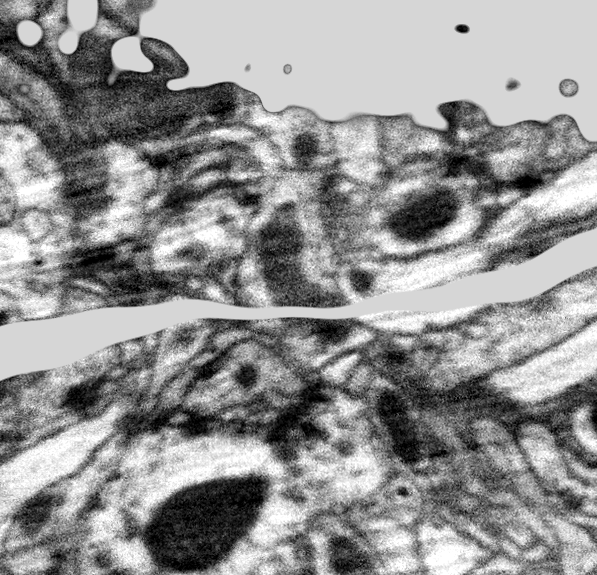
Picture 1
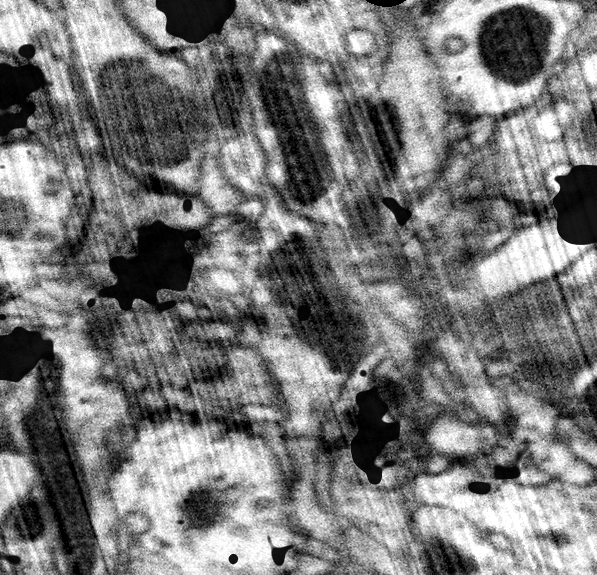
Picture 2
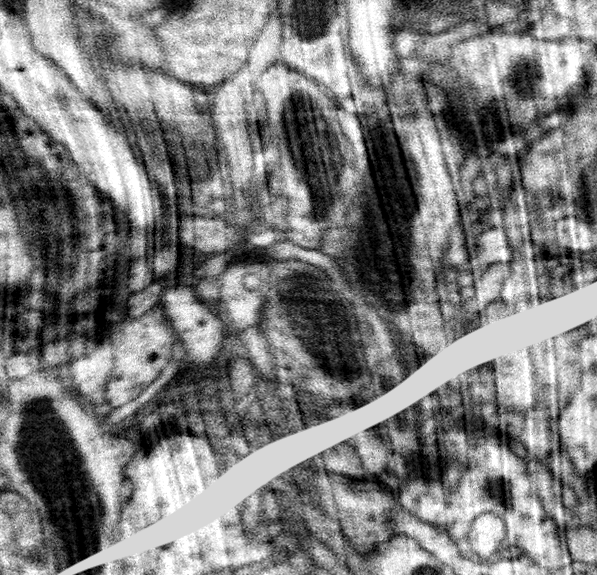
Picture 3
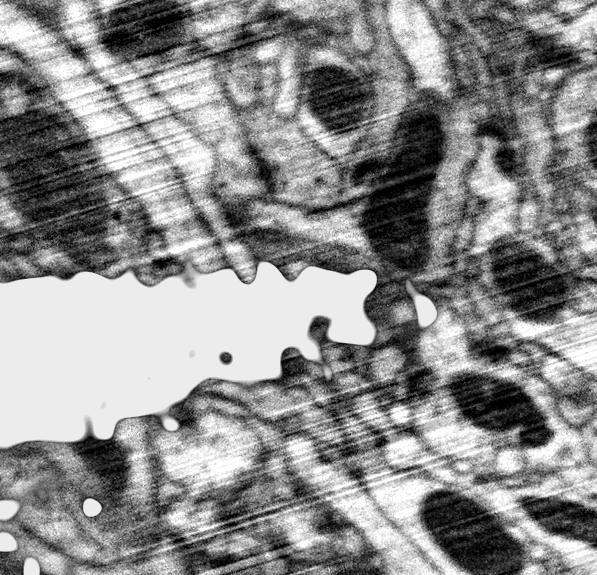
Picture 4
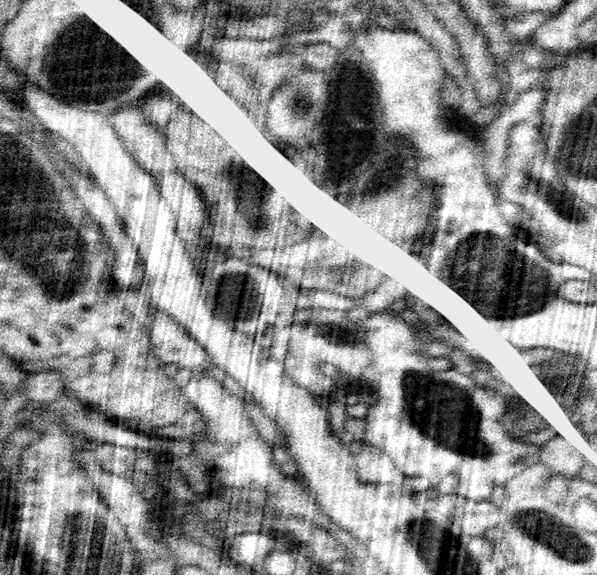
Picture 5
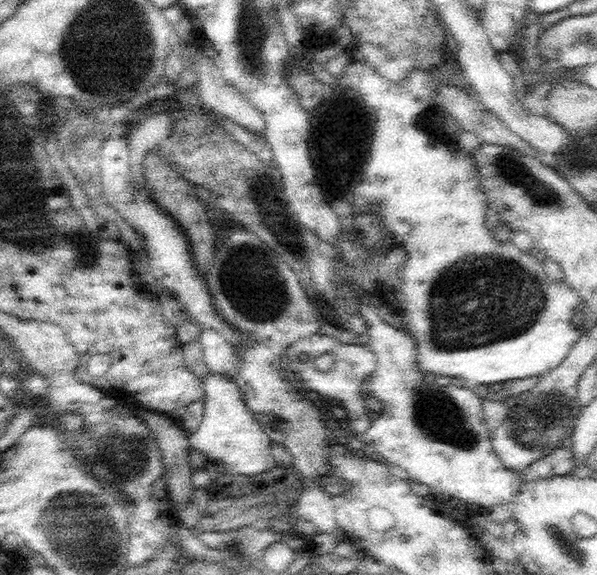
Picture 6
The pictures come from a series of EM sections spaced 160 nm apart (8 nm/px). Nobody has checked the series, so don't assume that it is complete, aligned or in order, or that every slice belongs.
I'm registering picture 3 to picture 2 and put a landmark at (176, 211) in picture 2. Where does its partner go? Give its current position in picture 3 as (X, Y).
(202, 229)

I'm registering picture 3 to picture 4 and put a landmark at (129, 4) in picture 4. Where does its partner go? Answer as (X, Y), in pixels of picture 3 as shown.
(105, 33)

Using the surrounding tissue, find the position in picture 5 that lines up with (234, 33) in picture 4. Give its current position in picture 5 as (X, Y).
(200, 29)

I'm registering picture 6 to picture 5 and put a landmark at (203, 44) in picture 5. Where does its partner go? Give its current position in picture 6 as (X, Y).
(194, 72)

